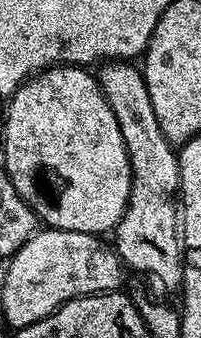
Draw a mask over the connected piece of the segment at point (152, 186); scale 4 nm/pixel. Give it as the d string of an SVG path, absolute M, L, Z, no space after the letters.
M108 61L100 69L100 88L122 131L132 170L130 197L114 232L114 250L129 272L144 275L156 297L172 295L175 291L177 294L184 281L182 239L178 234L180 161L177 148L168 142L154 117L143 70L132 61Z

